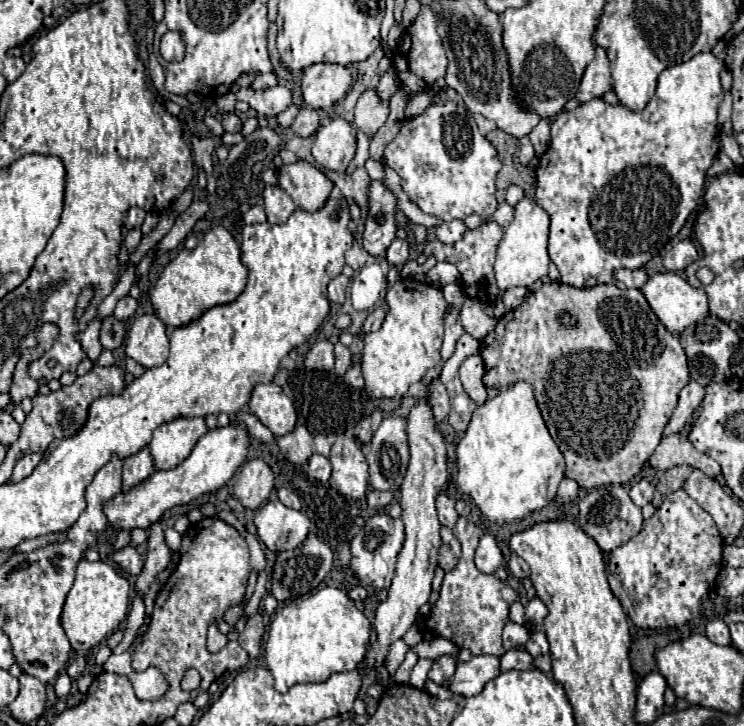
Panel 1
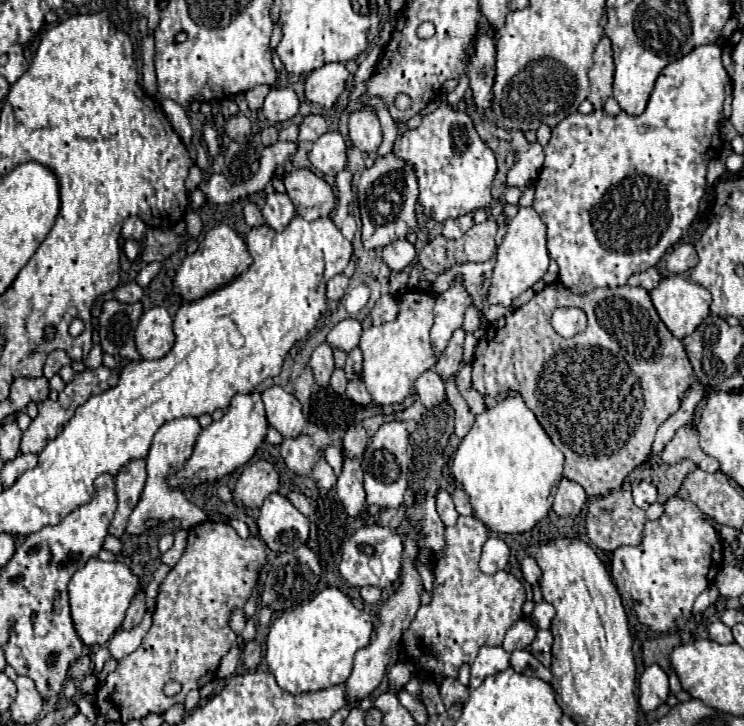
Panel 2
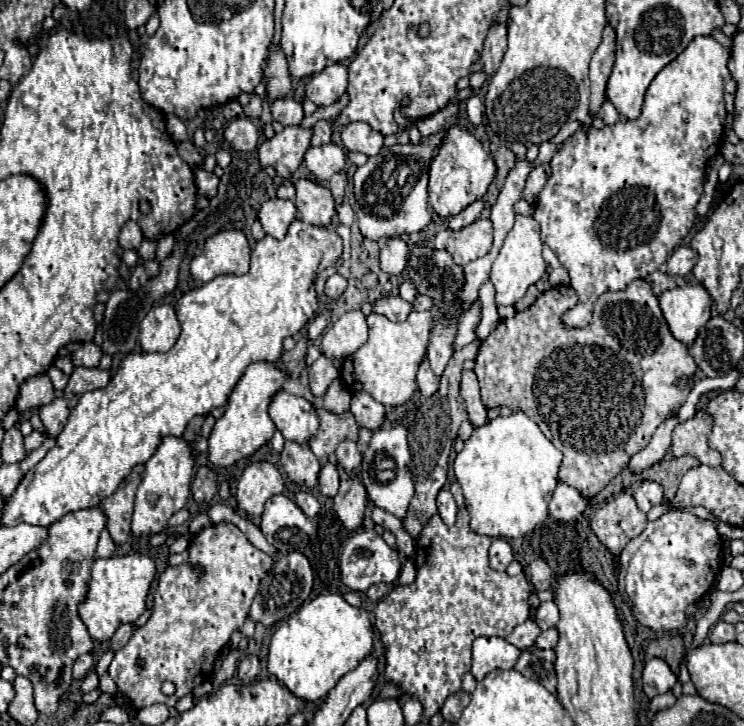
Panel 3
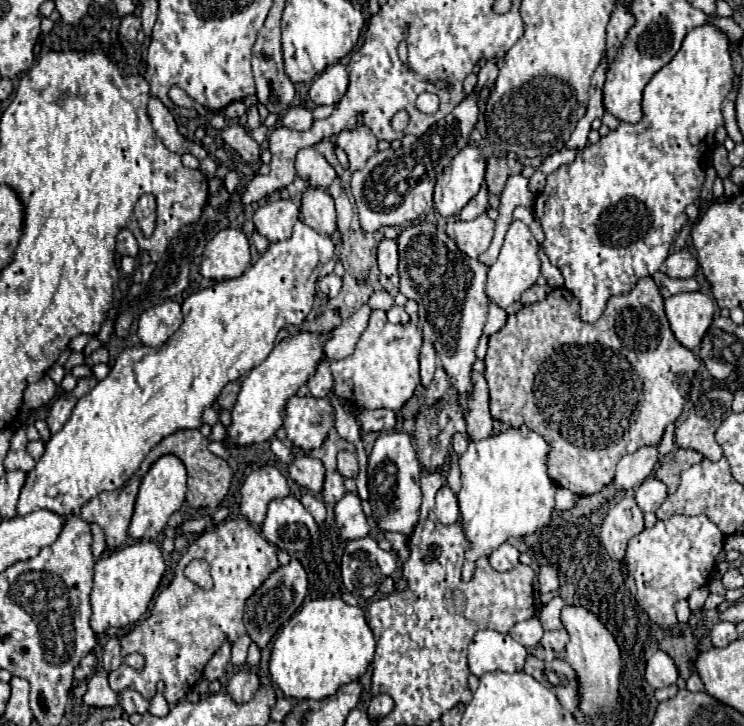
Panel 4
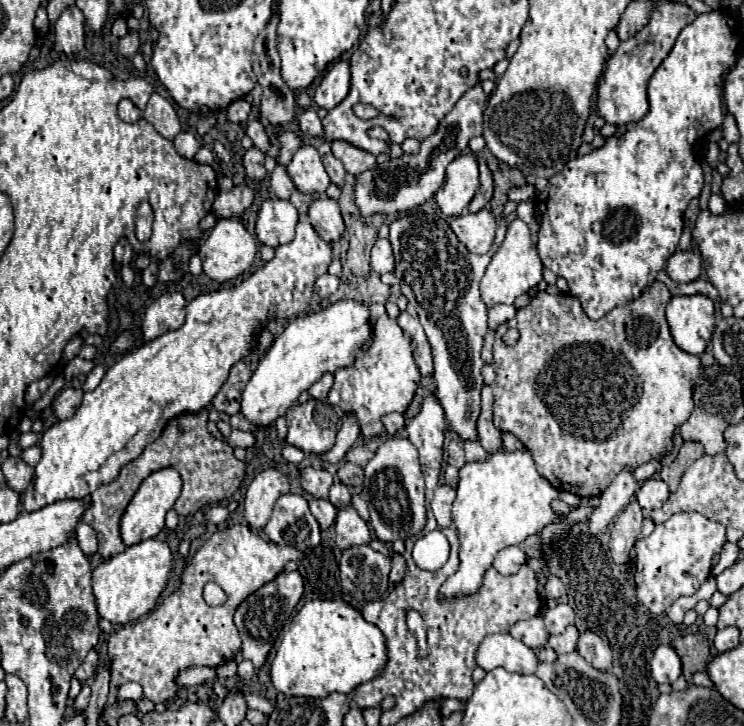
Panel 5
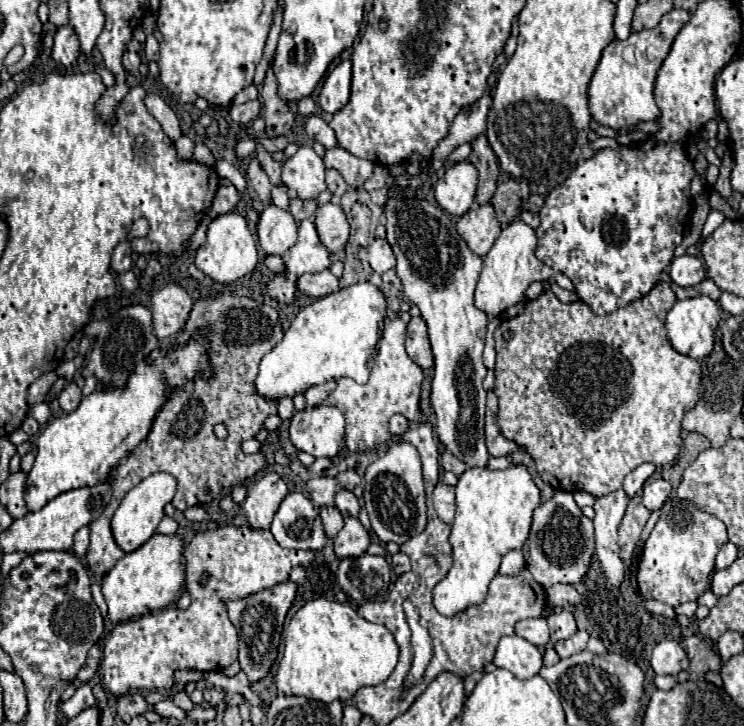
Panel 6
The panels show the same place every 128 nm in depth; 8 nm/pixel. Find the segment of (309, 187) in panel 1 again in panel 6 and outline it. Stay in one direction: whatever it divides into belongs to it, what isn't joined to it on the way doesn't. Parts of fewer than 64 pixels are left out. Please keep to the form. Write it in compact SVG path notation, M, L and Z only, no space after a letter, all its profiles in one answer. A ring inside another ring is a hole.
M326 202L316 210L316 230L328 252L344 250L350 236L346 214L334 202Z

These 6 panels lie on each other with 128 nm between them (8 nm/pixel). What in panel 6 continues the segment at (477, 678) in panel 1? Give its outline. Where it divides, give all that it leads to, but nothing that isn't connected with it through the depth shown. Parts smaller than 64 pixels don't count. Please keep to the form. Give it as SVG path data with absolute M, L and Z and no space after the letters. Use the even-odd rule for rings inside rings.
M504 636L496 648L494 664L510 670L520 680L532 678L542 668L542 652L520 636Z

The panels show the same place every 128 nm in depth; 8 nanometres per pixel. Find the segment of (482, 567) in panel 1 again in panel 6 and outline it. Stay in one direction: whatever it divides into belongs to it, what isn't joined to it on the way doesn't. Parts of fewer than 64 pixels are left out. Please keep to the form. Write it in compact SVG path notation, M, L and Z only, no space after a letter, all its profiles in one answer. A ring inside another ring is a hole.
M510 550L510 552L502 558L500 574L504 574L504 576L518 576L524 568L526 568L526 562L524 562L522 550Z

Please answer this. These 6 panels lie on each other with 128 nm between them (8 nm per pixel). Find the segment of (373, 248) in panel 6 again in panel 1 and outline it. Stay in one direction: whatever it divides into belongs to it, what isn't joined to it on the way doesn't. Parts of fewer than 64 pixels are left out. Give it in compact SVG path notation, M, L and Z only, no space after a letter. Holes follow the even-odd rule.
M396 238L386 252L386 260L392 266L402 266L408 260L408 256L410 256L410 244L406 240L400 240L400 238Z

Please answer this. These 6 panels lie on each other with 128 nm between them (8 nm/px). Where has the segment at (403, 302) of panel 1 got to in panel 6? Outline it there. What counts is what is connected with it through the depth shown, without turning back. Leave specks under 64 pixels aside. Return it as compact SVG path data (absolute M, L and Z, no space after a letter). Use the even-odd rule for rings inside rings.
M384 320L384 332L380 340L380 352L374 358L374 368L370 372L370 380L366 386L356 384L352 378L338 378L338 388L322 402L324 406L334 406L342 410L346 416L344 441L350 452L364 452L378 448L390 440L388 420L394 414L406 414L414 424L422 420L418 402L420 402L420 384L422 384L422 368L410 360L404 350L406 340L406 324L398 320Z

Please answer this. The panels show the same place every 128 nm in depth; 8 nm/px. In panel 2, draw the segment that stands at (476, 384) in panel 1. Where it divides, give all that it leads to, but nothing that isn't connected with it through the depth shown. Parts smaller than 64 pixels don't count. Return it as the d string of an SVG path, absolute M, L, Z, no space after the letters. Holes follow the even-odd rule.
M464 364L464 366L458 370L456 384L458 384L458 390L460 390L462 398L464 398L466 404L470 406L470 412L478 416L480 412L486 410L486 406L484 406L484 398L474 390L474 386L472 386L472 382L470 382L470 372L472 372L470 364Z

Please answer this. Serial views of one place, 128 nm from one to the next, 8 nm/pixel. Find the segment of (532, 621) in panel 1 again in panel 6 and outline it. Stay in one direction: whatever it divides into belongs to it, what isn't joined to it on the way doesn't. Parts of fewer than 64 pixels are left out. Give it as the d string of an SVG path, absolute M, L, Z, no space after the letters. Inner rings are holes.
M558 610L558 612L550 614L550 616L548 616L548 626L550 626L550 636L552 636L550 642L552 642L552 644L570 638L570 636L576 632L574 616L572 616L572 612L568 612L568 610Z

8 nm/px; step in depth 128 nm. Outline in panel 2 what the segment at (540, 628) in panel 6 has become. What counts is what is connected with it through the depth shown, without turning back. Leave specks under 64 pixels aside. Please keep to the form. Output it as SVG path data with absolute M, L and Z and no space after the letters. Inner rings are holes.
M518 620L508 632L506 632L506 638L502 642L504 650L508 652L514 652L518 648L528 648L532 644L536 636L536 628L528 622L528 620Z

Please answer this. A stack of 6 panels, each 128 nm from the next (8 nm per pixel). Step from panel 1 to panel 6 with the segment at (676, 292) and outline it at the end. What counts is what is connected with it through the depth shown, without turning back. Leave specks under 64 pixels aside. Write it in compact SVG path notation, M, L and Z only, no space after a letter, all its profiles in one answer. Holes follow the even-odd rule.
M696 296L690 300L678 300L674 304L674 308L668 312L666 318L666 332L668 332L668 340L674 346L676 352L690 356L690 358L704 358L712 352L714 348L714 330L718 328L720 322L720 304L714 302L708 296Z

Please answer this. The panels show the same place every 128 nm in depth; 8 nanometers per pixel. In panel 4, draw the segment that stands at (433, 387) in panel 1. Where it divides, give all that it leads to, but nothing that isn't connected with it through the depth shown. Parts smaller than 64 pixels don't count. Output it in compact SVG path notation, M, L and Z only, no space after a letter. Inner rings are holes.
M423 340L423 344L419 354L420 378L422 378L422 386L428 388L438 365L436 351L432 343Z

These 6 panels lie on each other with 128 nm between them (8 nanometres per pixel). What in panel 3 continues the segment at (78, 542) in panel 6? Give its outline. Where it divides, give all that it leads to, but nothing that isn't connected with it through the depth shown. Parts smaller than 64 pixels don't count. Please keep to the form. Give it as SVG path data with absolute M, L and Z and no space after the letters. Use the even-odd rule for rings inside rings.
M106 530L100 532L100 540L98 540L98 550L96 550L96 558L110 558L114 554L114 542L110 538L110 534Z

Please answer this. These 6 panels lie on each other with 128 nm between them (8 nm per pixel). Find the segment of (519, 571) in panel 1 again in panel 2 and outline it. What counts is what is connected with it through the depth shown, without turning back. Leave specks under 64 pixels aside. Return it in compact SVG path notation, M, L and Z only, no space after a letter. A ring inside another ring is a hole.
M524 558L522 564L520 564L520 568L522 568L524 580L526 580L528 584L538 584L538 582L540 582L542 572L540 572L540 566L536 564L534 558Z

